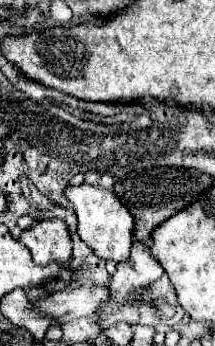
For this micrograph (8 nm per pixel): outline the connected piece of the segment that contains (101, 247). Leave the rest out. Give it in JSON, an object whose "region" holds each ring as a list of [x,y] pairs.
{"region":[[[80,184],[80,186],[68,186],[64,190],[64,196],[70,200],[70,204],[76,210],[78,236],[86,242],[86,246],[102,260],[114,260],[116,264],[122,260],[128,260],[130,246],[132,246],[134,220],[128,208],[122,206],[122,202],[116,198],[116,194],[112,190]]]}

